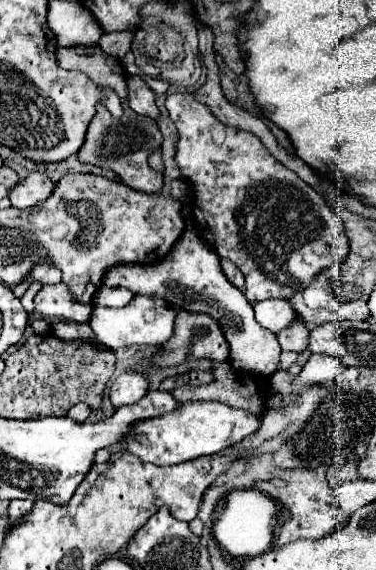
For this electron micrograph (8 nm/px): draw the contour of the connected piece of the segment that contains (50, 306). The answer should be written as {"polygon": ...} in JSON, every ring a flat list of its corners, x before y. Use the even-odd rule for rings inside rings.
{"polygon":[[48,284,34,297,35,310,43,312,43,316,62,316,74,322,88,322,90,320,90,306,82,306,70,298,66,286]]}

